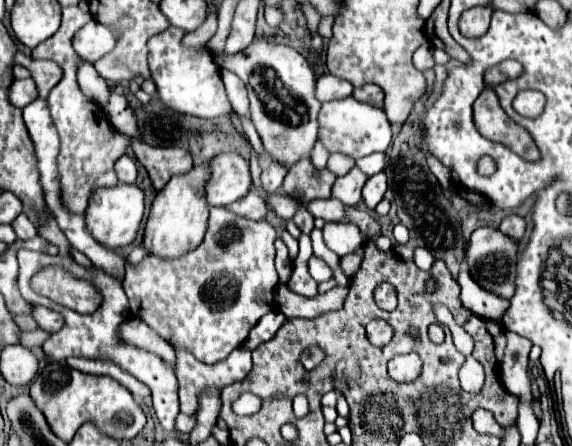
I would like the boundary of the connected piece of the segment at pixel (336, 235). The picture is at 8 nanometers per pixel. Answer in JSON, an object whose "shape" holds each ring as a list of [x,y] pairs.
{"shape":[[[327,222],[323,226],[323,238],[329,250],[337,256],[345,256],[363,246],[363,236],[359,228],[351,222]]]}

